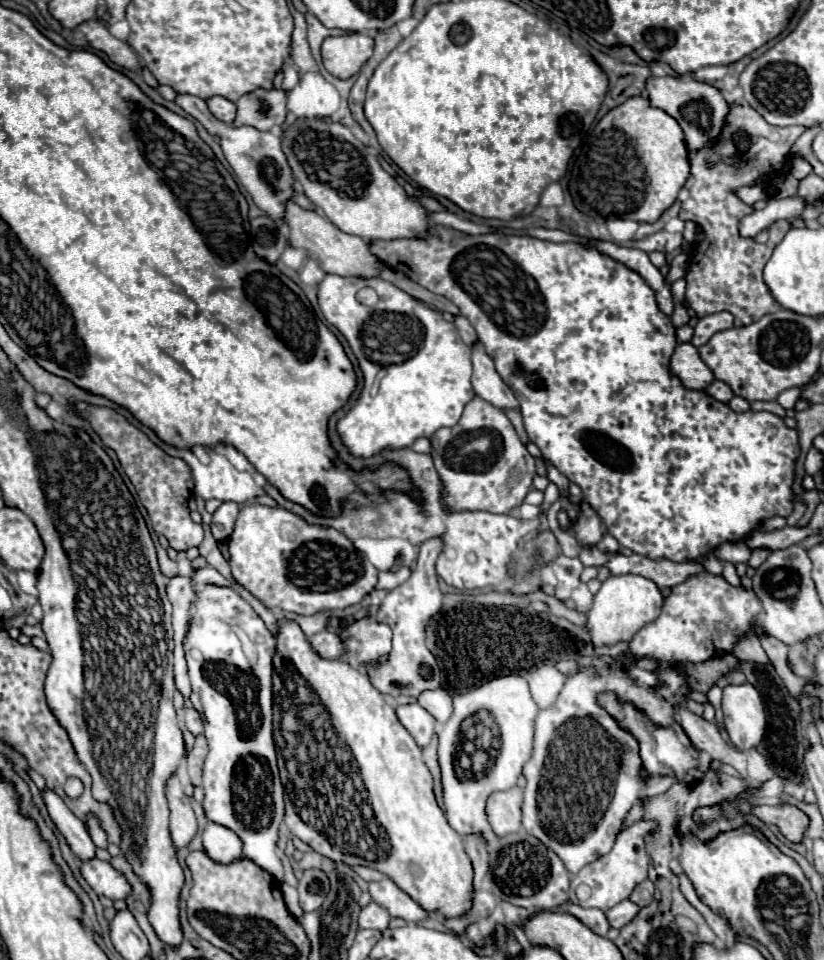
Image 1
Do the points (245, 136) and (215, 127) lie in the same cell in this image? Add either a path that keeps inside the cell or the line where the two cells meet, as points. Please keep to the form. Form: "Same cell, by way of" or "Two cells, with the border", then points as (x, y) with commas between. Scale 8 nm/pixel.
Same cell, by way of (230, 133)

